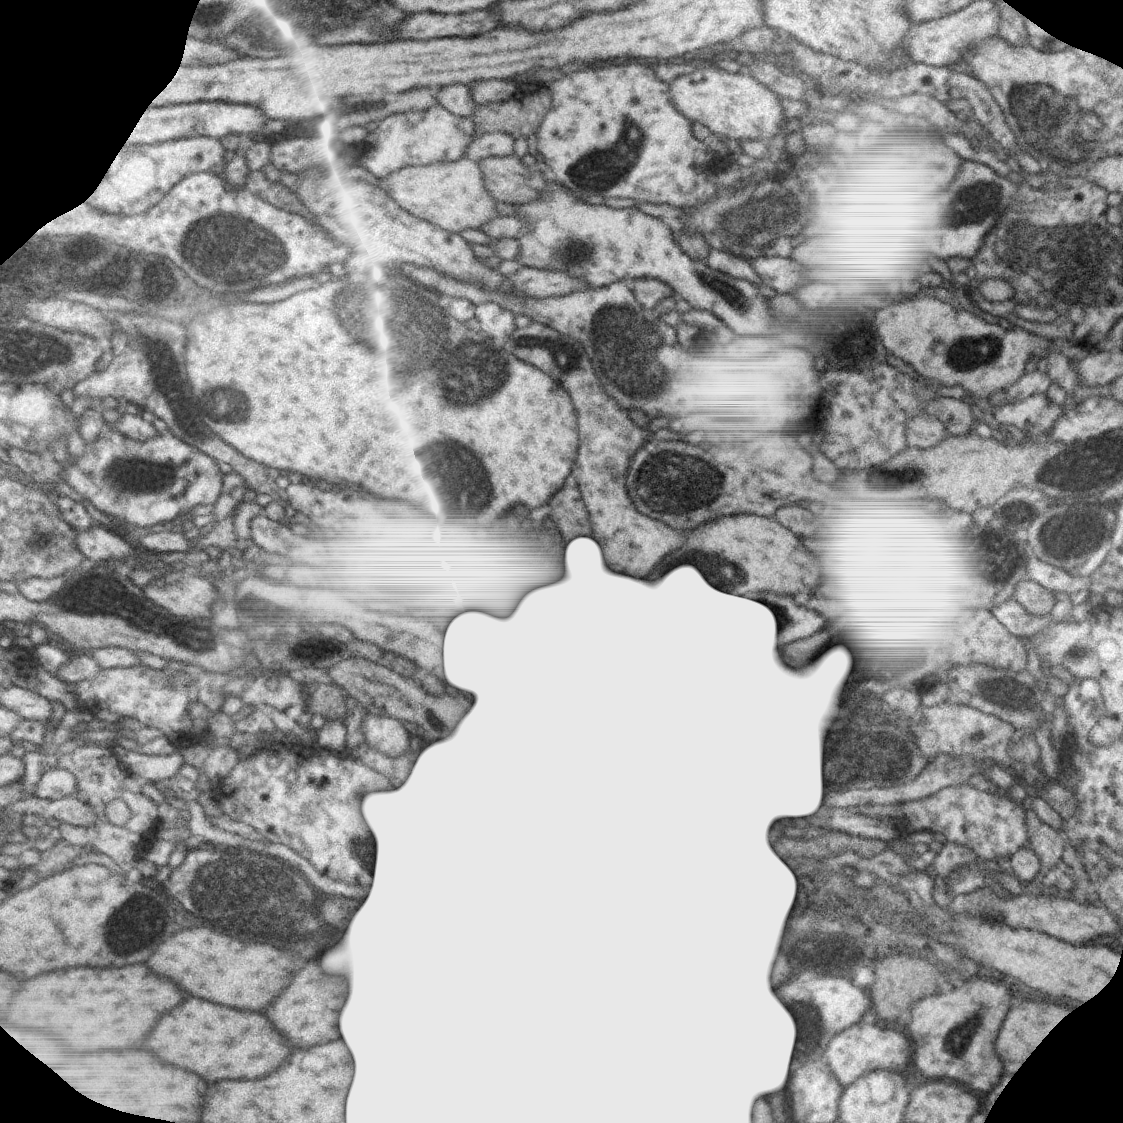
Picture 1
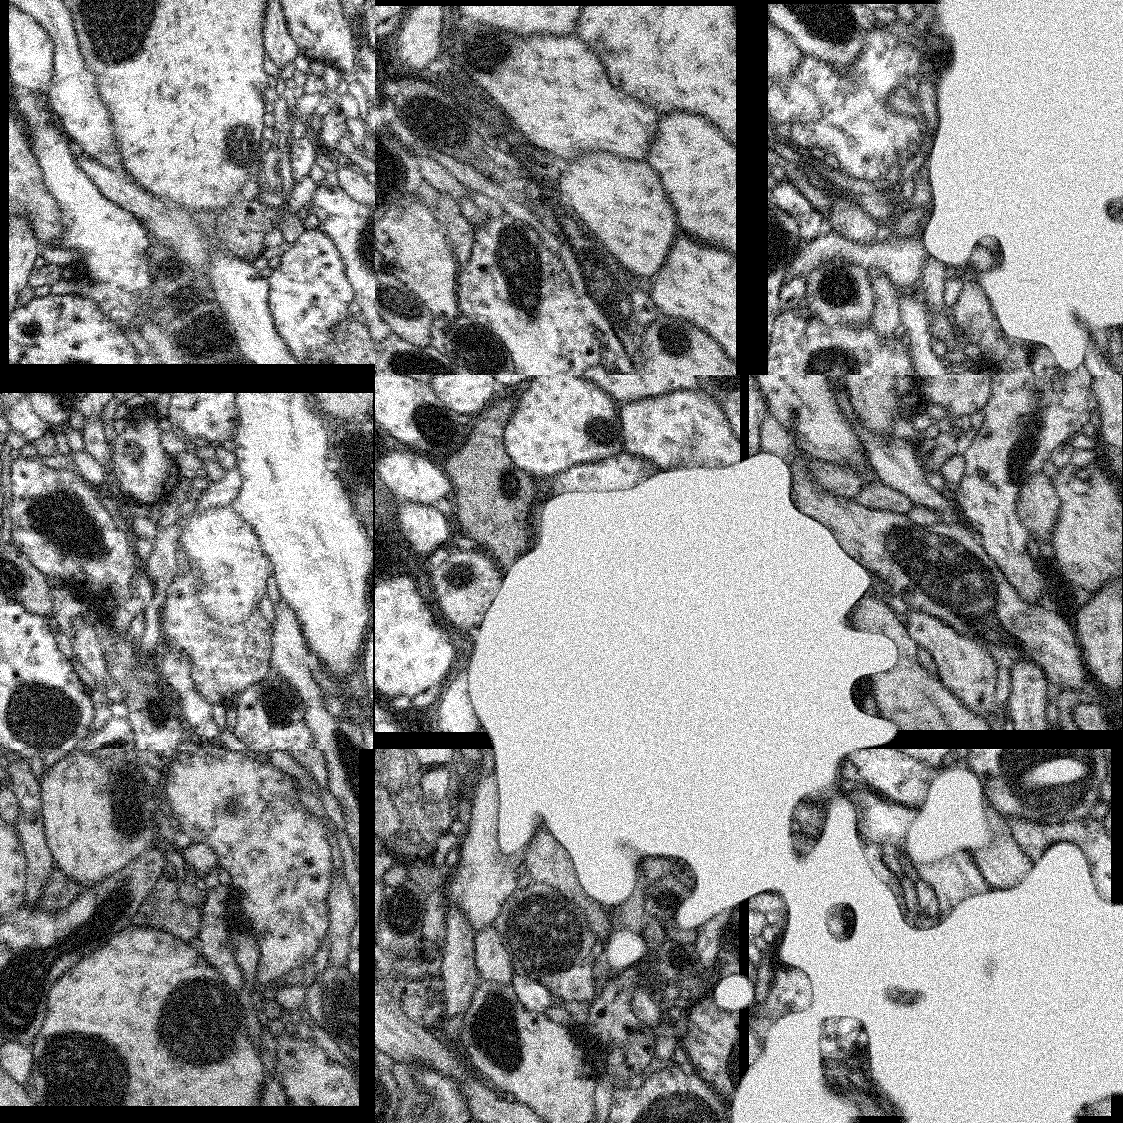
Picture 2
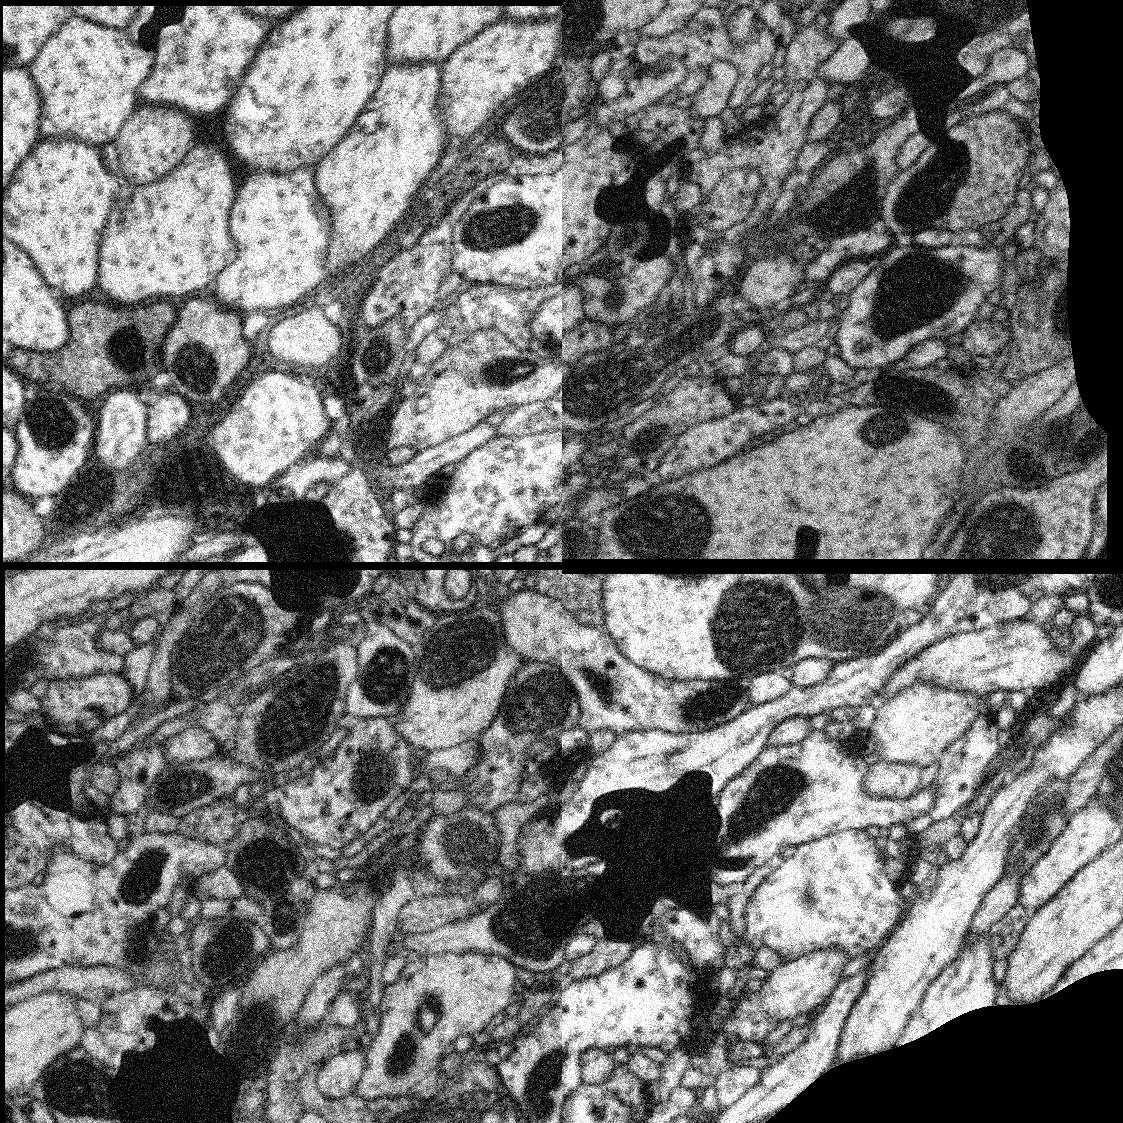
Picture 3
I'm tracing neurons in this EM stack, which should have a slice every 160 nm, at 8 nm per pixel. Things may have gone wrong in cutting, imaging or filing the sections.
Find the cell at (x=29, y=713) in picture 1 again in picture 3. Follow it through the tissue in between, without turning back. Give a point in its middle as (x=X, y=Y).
(x=848, y=66)

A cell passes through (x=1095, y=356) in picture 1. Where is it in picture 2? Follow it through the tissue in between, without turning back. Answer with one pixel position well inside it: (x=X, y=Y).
(x=536, y=998)

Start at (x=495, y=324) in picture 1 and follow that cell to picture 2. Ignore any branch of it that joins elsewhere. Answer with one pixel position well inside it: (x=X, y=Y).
(x=17, y=1060)

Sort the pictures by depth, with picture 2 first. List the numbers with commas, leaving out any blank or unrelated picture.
2, 3, 1

